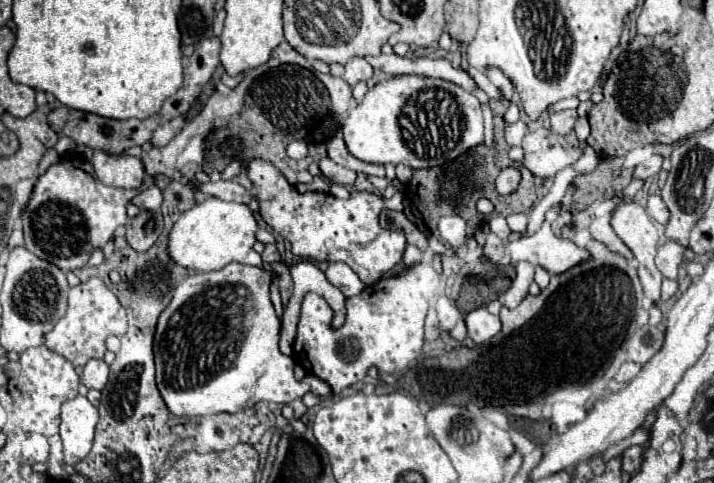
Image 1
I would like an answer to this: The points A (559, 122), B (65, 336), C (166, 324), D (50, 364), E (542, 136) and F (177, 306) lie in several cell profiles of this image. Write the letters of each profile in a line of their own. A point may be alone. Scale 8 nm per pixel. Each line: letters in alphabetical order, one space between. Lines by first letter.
A
B
C F
D
E

